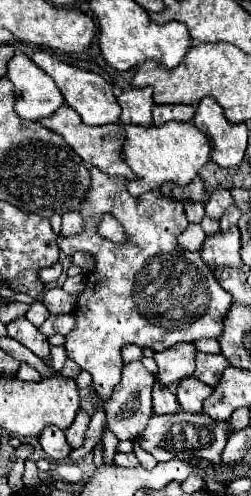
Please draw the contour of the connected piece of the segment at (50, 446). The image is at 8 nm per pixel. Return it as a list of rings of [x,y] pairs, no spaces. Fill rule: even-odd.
[[[46,426],[42,430],[42,434],[38,436],[38,440],[40,440],[40,446],[46,452],[46,456],[52,460],[64,460],[72,450],[64,438],[64,432],[56,426]]]

